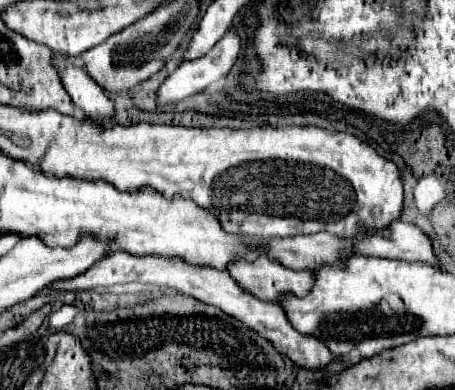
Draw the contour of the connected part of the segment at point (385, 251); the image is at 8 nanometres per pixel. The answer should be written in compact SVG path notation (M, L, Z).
M394 221L386 231L374 231L366 239L352 239L350 247L354 247L354 255L436 263L430 239L416 225L402 221Z

